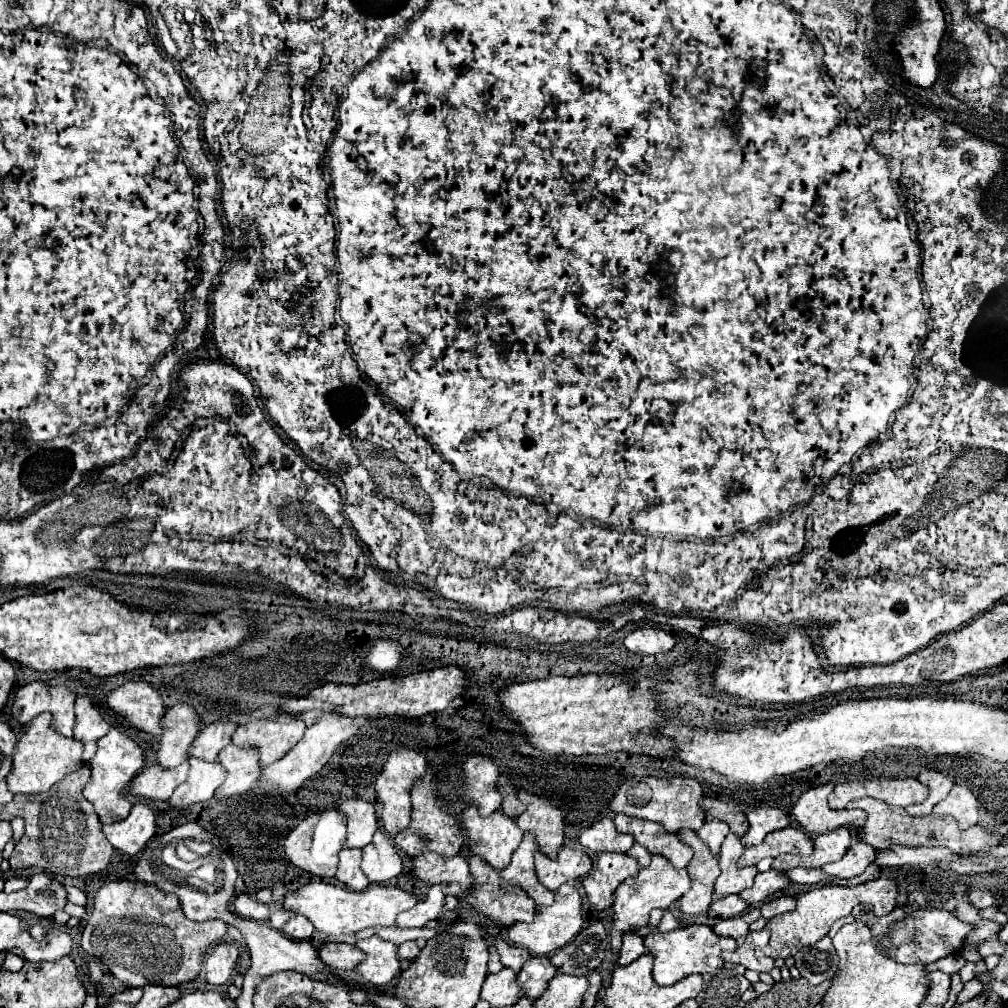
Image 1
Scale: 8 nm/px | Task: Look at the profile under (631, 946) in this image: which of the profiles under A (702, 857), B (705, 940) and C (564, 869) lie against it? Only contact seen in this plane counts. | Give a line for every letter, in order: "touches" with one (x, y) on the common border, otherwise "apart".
A: apart
B: touches (645, 945)
C: apart

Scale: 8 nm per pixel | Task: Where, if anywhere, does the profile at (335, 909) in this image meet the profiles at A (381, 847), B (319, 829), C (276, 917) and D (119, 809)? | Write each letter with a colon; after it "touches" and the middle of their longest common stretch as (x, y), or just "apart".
A: touches (379, 883)
B: touches (322, 879)
C: touches (287, 908)
D: apart

